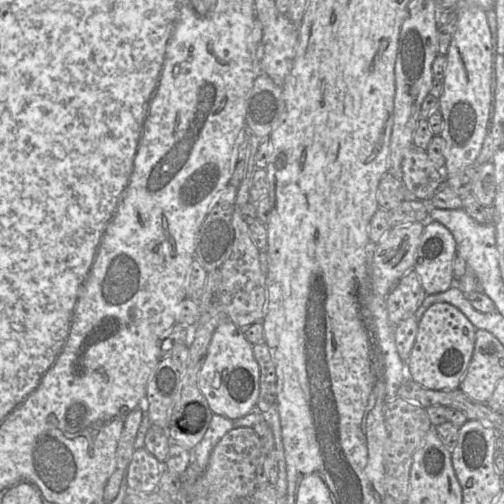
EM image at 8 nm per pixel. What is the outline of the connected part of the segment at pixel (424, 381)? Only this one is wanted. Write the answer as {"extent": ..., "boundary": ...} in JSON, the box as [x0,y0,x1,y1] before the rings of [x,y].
{"extent":[406,302,476,390],"boundary":[[[446,302],[432,304],[418,321],[415,342],[406,362],[409,379],[431,390],[459,389],[471,362],[476,330],[469,319],[455,306]]]}

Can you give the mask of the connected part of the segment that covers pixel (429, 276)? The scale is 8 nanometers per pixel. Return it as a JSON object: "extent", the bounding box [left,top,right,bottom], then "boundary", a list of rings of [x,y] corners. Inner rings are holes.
{"extent":[413,220,456,295],"boundary":[[[428,220],[420,236],[413,270],[427,295],[442,293],[456,282],[453,274],[456,242],[441,223]]]}

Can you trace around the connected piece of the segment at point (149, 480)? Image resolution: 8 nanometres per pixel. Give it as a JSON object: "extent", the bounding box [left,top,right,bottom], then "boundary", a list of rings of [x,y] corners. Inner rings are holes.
{"extent":[126,450,167,493],"boundary":[[[135,450],[126,471],[128,488],[140,493],[157,491],[163,470],[167,471],[147,450]]]}

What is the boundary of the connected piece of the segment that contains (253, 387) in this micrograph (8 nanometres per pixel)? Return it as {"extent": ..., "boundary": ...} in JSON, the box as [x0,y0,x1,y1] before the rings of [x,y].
{"extent":[198,321,260,420],"boundary":[[[231,321],[222,322],[214,331],[198,376],[199,389],[213,414],[236,420],[255,409],[260,391],[260,369],[252,347],[253,345],[244,336],[243,329]]]}

